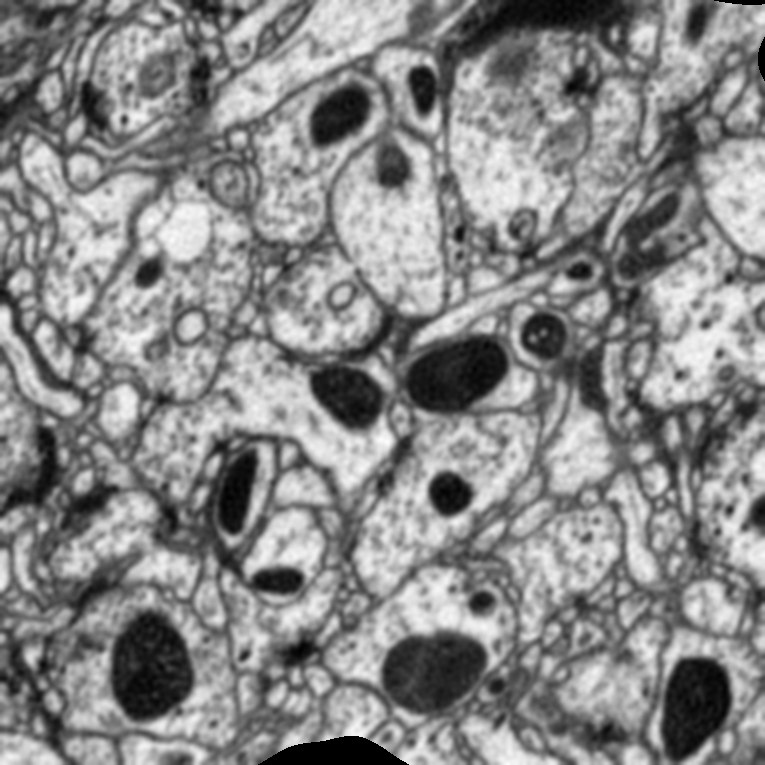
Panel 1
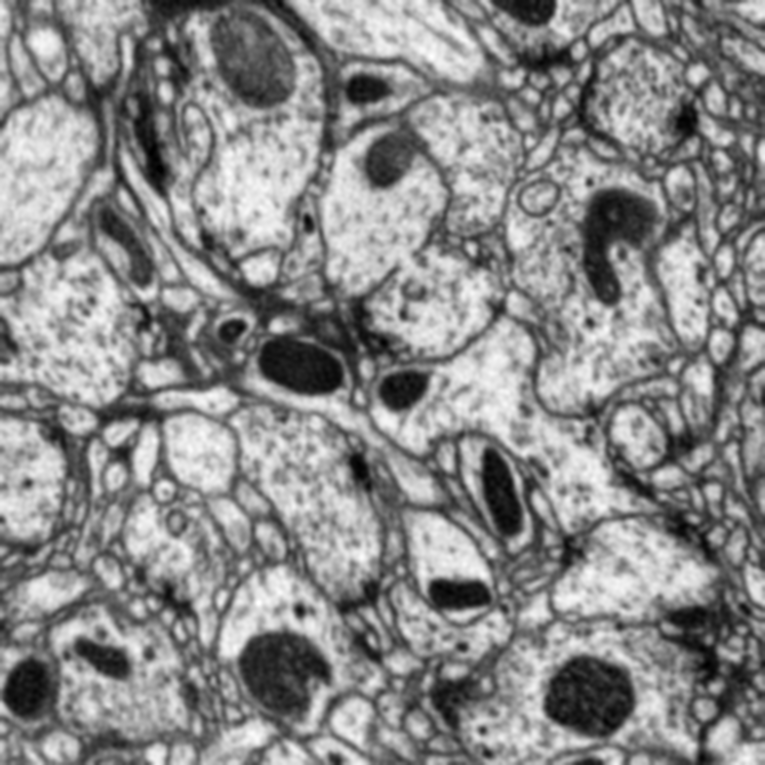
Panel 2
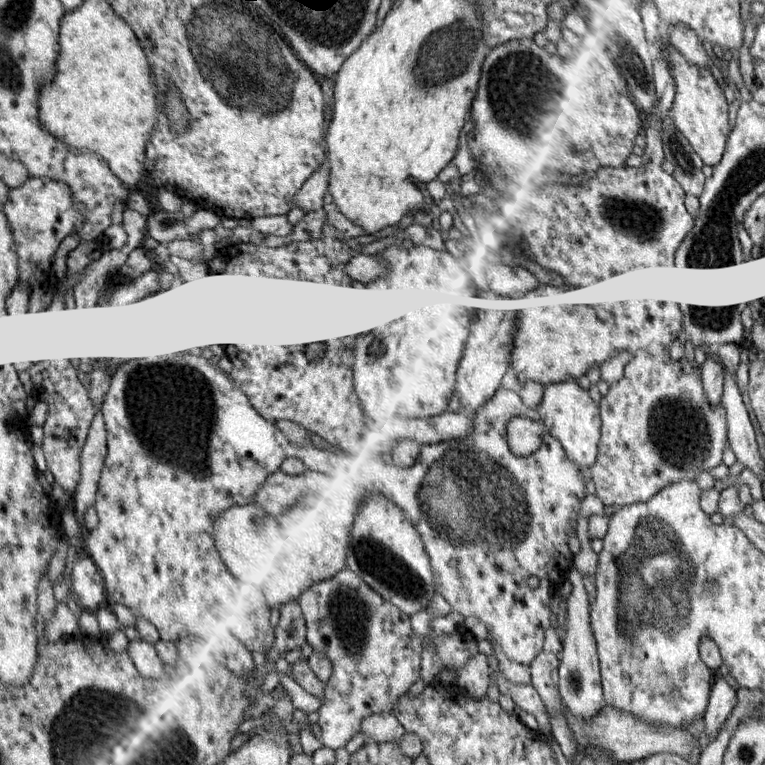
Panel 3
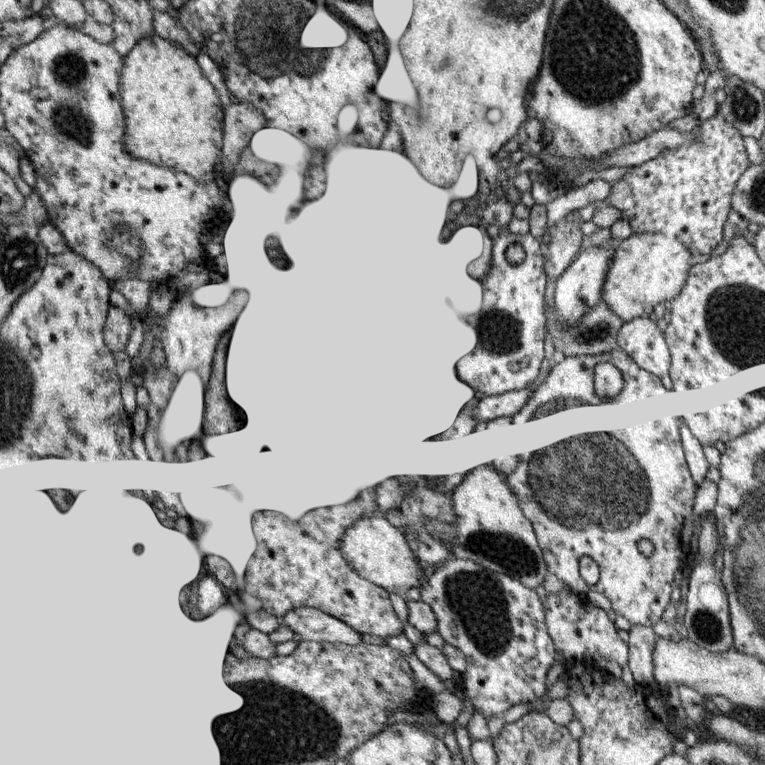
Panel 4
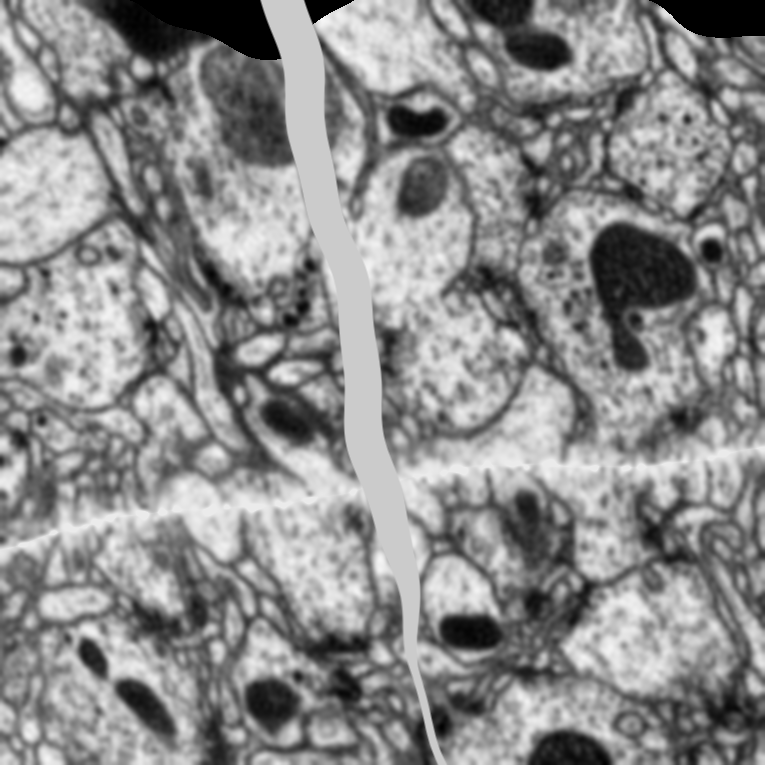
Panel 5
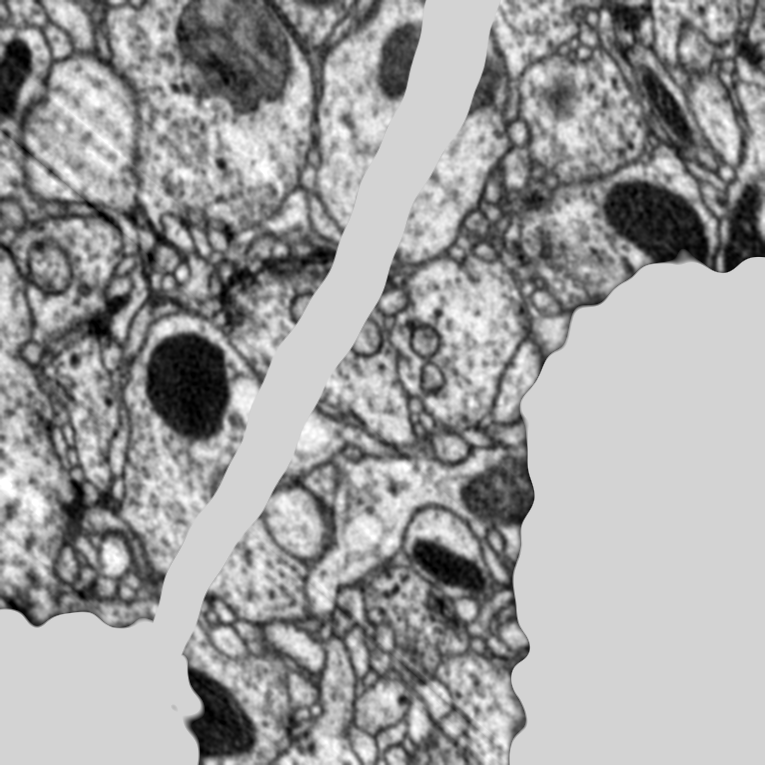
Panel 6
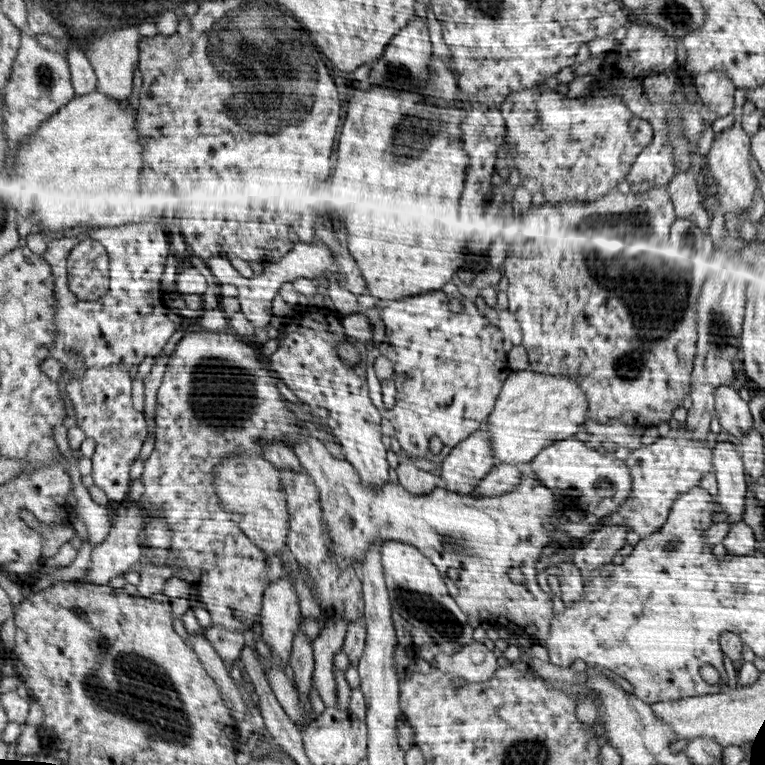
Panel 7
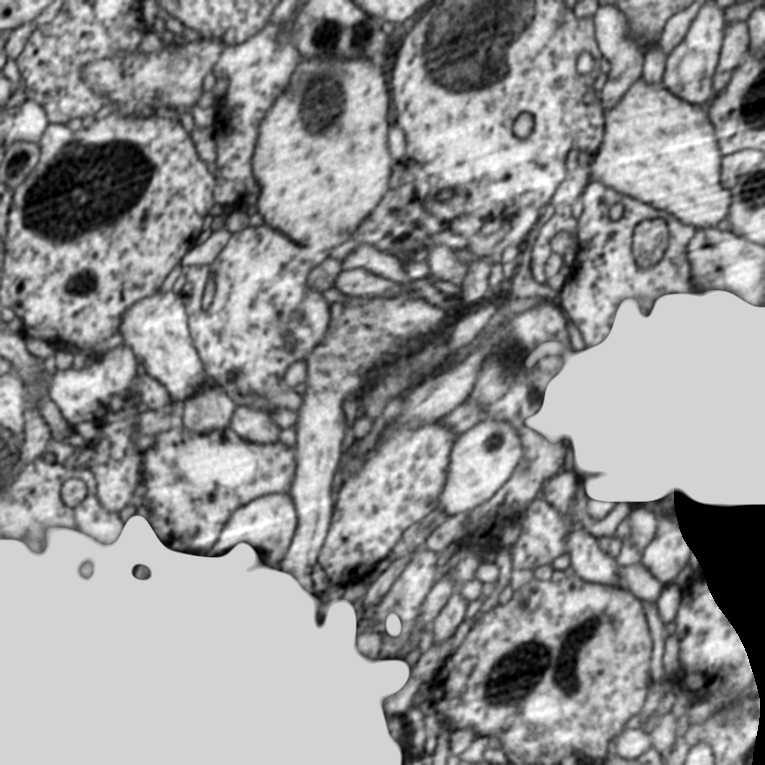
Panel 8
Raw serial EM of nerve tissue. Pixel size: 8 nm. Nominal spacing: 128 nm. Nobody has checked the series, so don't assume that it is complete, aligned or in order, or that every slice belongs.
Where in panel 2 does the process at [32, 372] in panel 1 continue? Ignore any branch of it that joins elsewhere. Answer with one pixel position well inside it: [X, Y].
[756, 345]

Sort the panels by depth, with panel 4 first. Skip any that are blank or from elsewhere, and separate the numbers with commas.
4, 3, 6, 7, 8, 5, 2, 1

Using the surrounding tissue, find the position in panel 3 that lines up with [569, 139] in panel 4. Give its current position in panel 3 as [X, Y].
[494, 182]

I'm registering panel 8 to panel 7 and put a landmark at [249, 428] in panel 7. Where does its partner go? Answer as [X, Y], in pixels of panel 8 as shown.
[477, 405]

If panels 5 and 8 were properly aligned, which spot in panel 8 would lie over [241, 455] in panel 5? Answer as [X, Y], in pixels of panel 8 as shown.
[462, 391]

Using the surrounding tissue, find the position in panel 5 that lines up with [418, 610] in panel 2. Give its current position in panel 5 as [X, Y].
[428, 650]

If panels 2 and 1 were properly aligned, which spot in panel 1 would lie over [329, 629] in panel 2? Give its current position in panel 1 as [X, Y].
[402, 618]

